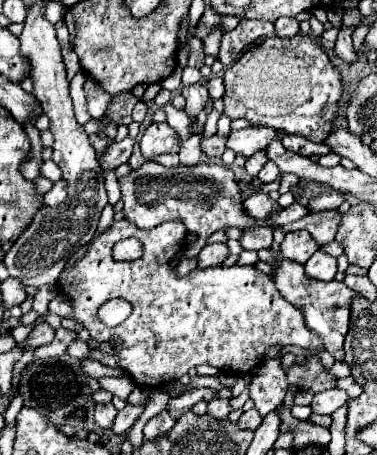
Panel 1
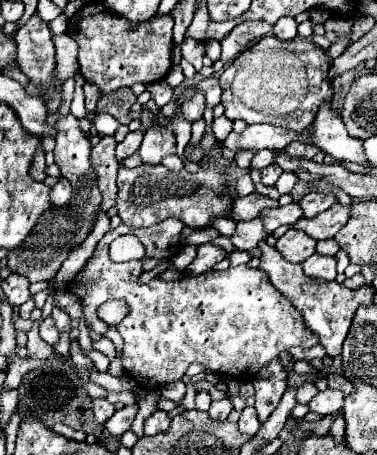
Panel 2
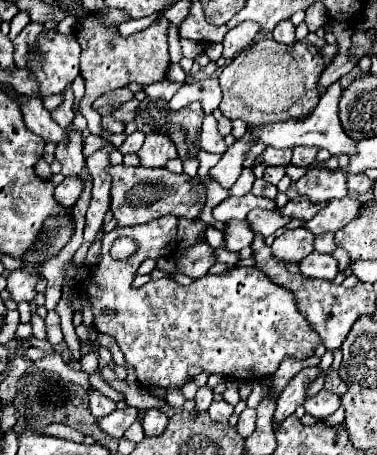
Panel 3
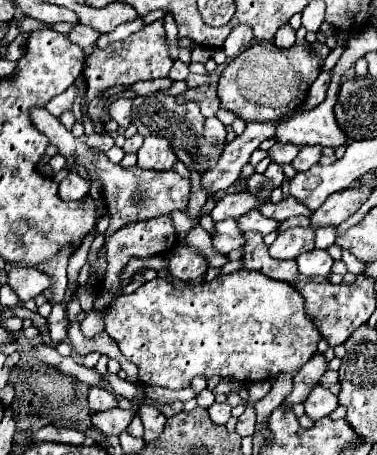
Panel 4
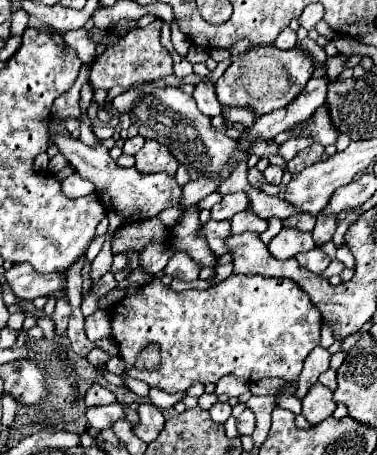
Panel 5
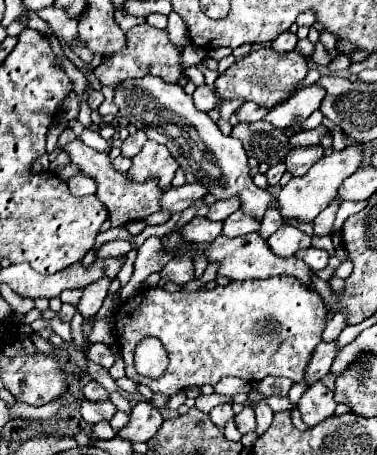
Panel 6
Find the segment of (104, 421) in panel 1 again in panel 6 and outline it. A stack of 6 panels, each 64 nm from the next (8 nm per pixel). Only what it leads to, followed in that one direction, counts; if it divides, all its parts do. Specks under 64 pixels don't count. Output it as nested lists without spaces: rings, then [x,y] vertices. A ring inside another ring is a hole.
[[[90,380],[90,382],[84,386],[84,398],[94,400],[94,402],[100,402],[100,400],[108,400],[108,392],[106,392],[96,380]]]

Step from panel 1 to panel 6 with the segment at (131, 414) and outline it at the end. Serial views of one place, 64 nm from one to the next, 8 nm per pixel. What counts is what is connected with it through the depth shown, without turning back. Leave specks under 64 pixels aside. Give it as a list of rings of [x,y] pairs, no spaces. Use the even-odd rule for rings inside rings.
[[[84,400],[80,412],[82,412],[82,418],[88,424],[96,424],[100,420],[110,420],[114,416],[116,408],[114,408],[114,404],[110,400],[106,400],[106,402],[90,402],[90,400]]]

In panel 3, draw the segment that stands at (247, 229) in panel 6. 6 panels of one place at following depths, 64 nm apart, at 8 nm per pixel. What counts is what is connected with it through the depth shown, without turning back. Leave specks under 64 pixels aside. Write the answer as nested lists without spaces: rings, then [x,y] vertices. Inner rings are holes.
[[[256,208],[256,210],[252,210],[248,214],[246,222],[252,224],[252,230],[254,232],[260,232],[262,236],[270,236],[278,228],[286,226],[290,222],[290,218],[284,218],[278,212],[274,212],[274,210],[260,210],[260,208]]]

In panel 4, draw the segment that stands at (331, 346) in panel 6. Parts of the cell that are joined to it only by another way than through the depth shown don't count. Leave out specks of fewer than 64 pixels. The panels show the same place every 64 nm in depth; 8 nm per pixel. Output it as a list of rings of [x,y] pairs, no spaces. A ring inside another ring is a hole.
[[[316,352],[316,356],[312,356],[312,360],[308,360],[302,370],[294,376],[294,390],[292,394],[284,400],[284,408],[290,408],[290,404],[298,404],[298,402],[304,402],[306,396],[310,394],[310,390],[318,384],[320,376],[326,372],[328,368],[328,362],[324,358],[322,352]]]

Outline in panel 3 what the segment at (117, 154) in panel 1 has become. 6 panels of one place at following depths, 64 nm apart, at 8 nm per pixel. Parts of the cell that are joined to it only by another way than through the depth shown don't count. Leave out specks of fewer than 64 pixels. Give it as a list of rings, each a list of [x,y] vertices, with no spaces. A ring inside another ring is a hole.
[[[134,132],[130,134],[124,144],[118,148],[122,154],[136,154],[138,148],[142,148],[142,142],[144,142],[144,134],[142,132]]]

